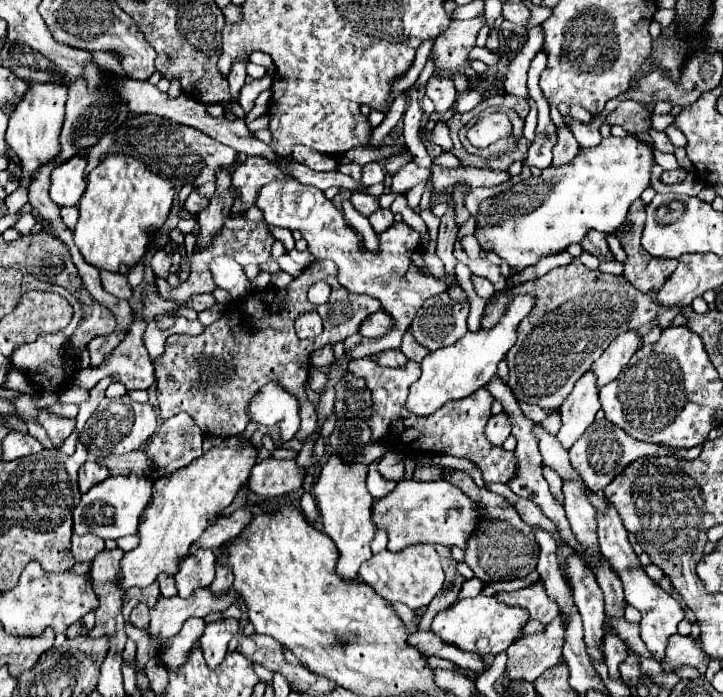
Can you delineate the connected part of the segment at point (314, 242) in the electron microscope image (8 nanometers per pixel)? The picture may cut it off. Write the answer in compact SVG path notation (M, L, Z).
M280 180L280 182L272 182L268 186L264 186L260 190L258 202L256 206L260 210L264 210L264 220L270 226L278 226L278 228L288 228L288 230L298 230L302 234L302 238L308 242L308 250L316 260L334 260L336 268L338 268L338 282L348 288L348 292L354 294L368 294L374 296L376 300L380 300L382 310L388 312L388 316L392 318L392 330L380 338L362 338L354 348L350 348L348 352L344 352L340 358L334 358L330 362L330 374L328 374L328 382L324 386L324 392L320 394L320 404L316 406L316 414L318 414L318 432L310 434L304 442L304 448L298 452L296 464L300 468L310 470L318 460L314 458L314 444L320 438L320 428L326 422L326 418L334 412L334 402L336 402L336 384L342 380L344 372L348 370L348 362L350 360L358 360L382 350L390 350L390 348L400 348L402 336L408 330L412 316L418 312L418 308L430 298L430 296L438 296L442 292L448 290L448 286L440 280L436 280L430 274L420 254L420 234L410 228L404 222L394 222L386 232L378 234L378 256L368 254L368 250L362 246L358 234L354 228L350 228L350 224L344 220L342 210L338 210L334 206L334 202L330 202L324 192L312 188L312 186L304 186L298 180Z

